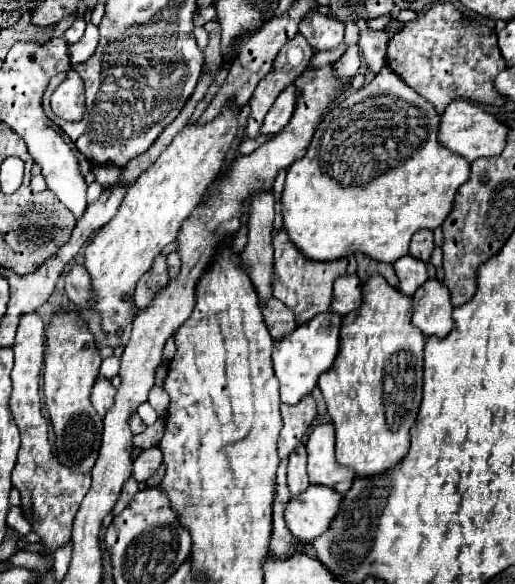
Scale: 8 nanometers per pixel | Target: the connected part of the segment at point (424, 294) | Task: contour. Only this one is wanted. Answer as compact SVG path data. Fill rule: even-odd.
M431 278L413 294L413 324L425 336L445 338L453 328L453 304L443 282Z

